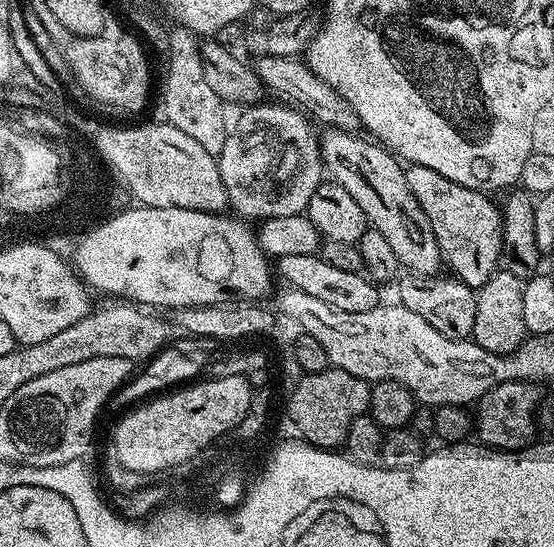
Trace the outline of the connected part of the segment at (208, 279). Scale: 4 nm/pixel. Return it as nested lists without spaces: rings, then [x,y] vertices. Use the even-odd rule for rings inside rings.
[[[176,209],[172,211],[144,211],[141,215],[128,215],[127,217],[118,217],[116,223],[107,225],[104,231],[98,235],[94,235],[92,239],[88,239],[84,243],[84,247],[80,247],[80,263],[84,263],[91,269],[91,272],[103,284],[115,288],[116,291],[128,291],[133,297],[144,297],[149,307],[156,305],[170,305],[171,308],[183,309],[189,305],[221,305],[224,299],[231,293],[231,298],[241,299],[246,303],[254,303],[262,297],[270,289],[270,269],[272,273],[272,265],[268,260],[267,254],[264,252],[263,246],[254,238],[254,233],[242,221],[237,221],[234,217],[217,217],[212,211],[203,211],[202,209]]]

